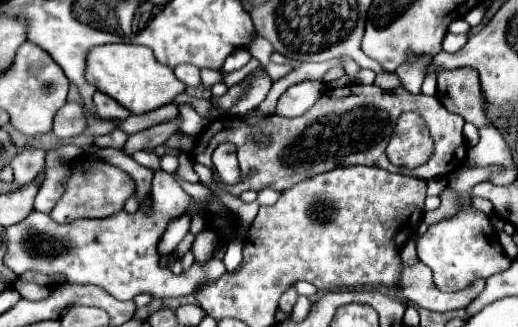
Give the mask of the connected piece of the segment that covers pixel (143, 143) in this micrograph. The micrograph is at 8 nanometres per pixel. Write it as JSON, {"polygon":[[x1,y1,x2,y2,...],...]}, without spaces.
{"polygon":[[175,118,175,122,163,122,159,126,153,126,153,128,147,128,143,132,137,132,137,134,131,134,123,146,123,152,125,154,133,154,137,150,151,150,151,148,157,148,161,146,173,132,179,130,179,118]]}

